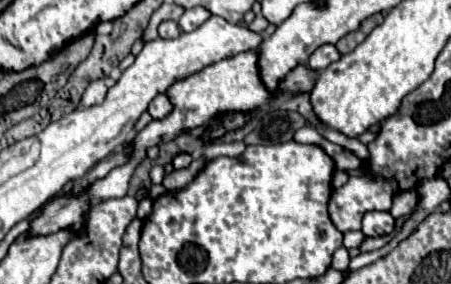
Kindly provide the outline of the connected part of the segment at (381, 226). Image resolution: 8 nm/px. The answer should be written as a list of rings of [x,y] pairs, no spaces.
[[[369,212],[363,216],[363,226],[361,232],[369,238],[377,236],[387,236],[395,228],[395,218],[389,212]]]

